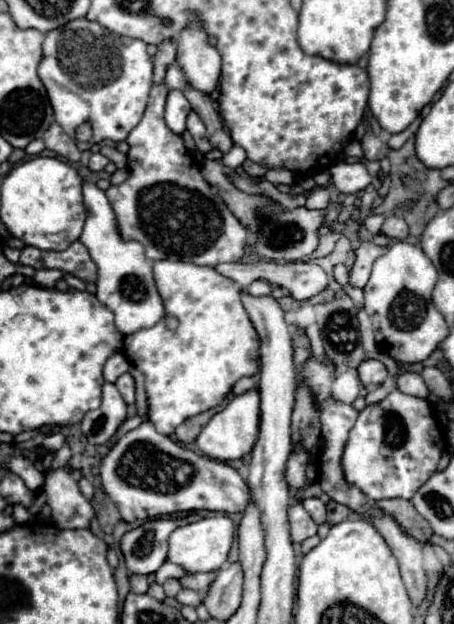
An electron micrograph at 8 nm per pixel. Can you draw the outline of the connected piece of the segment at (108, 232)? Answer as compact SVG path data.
M85 183L83 201L87 221L79 241L89 249L89 255L97 265L97 299L115 313L115 327L123 335L131 335L143 327L153 327L161 317L165 317L165 307L153 279L153 261L145 257L141 243L121 237L117 217L105 197L105 191L93 183Z

